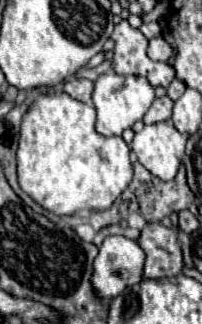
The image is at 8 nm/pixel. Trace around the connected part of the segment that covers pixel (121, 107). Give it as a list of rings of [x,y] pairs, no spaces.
[[[105,72],[97,78],[93,90],[93,104],[97,110],[97,132],[103,136],[121,136],[125,128],[131,128],[137,120],[145,116],[151,102],[155,100],[155,92],[151,84],[141,76],[119,76],[115,72]]]

